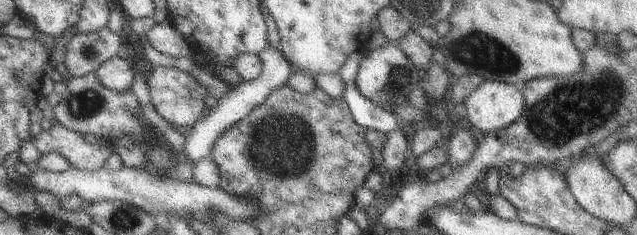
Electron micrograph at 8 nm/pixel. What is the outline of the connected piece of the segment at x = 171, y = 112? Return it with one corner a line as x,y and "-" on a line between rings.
153,65
149,68
148,81
151,91
151,102
156,111
166,121
181,130
188,130
203,116
205,99
208,93
206,88
192,76
192,73
182,71
176,67

